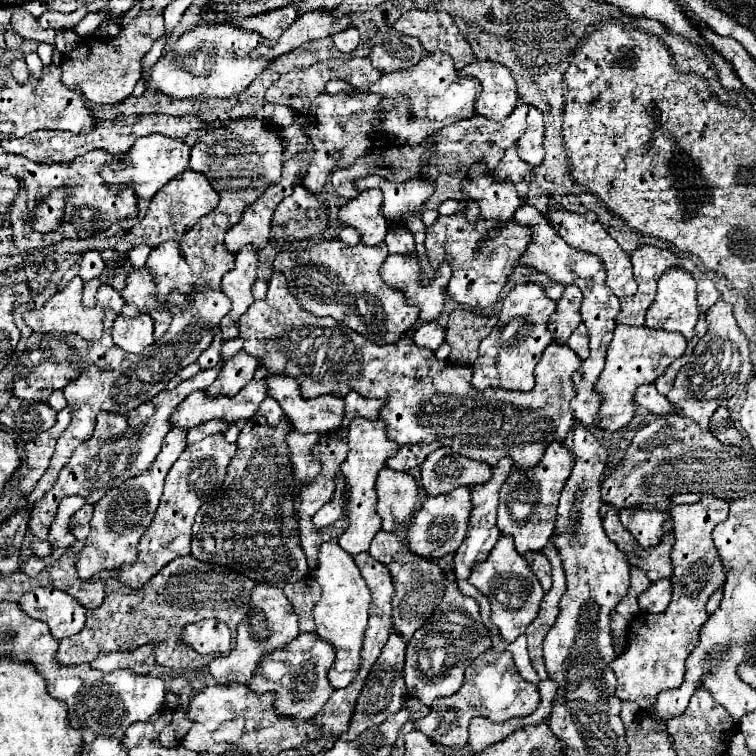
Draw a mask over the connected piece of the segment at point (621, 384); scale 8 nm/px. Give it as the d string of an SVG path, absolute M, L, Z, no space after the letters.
M617 325L613 341L607 347L607 361L605 369L597 381L597 391L603 395L603 405L599 411L597 427L605 431L617 431L625 427L637 409L633 395L639 385L655 383L659 375L665 373L671 361L681 357L687 349L687 339L679 333L669 333L663 329L649 329L649 327L631 327L631 325Z

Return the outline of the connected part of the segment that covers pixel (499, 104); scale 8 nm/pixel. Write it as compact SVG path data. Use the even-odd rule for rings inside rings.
M473 61L459 71L459 75L471 75L481 81L481 95L475 103L479 115L495 121L503 121L519 101L517 81L511 71L497 61Z

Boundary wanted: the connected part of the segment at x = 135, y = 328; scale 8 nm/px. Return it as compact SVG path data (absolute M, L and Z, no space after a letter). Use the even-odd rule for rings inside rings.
M143 313L137 317L119 315L113 323L113 341L117 347L129 353L141 353L145 347L155 343L153 339L153 319Z

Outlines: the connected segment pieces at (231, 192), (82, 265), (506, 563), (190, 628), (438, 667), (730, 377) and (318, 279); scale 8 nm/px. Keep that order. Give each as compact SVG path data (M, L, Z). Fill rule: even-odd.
M253 183L253 187L213 187L221 201L219 205L207 213L203 219L199 219L197 225L193 225L189 231L185 231L179 239L171 239L155 247L147 259L147 267L157 283L157 295L159 301L165 301L167 291L183 291L189 293L191 287L197 287L197 291L219 291L221 277L233 267L235 255L231 255L223 247L223 235L227 227L235 225L241 219L243 207L251 205L259 197L259 183Z
M87 251L87 253L83 253L83 259L79 261L79 277L83 279L83 283L89 283L91 279L99 279L103 267L105 267L105 263L99 257L99 253Z
M503 535L493 551L489 553L487 561L473 567L469 583L475 585L491 603L491 623L499 627L501 637L507 641L515 641L519 635L525 633L527 625L537 617L541 599L545 595L539 579L531 571L531 565L515 551L509 535Z
M209 619L209 621L199 621L199 623L187 625L181 635L181 641L191 645L201 655L227 653L231 635L229 635L229 627L225 623Z
M447 575L447 587L439 609L431 619L415 631L407 643L407 657L403 677L409 689L409 695L419 699L423 705L431 705L439 697L449 697L459 691L463 685L465 669L485 651L491 649L491 635L481 623L479 605L475 599L465 597L453 575Z
M719 299L707 311L707 333L697 341L689 361L679 369L675 385L667 393L667 399L679 409L683 409L679 411L681 417L689 417L703 429L709 429L709 421L715 409L723 405L731 395L735 395L737 389L743 387L753 375L753 363L749 355L749 341L735 321L733 305Z
M323 239L301 251L279 251L273 261L273 271L283 273L291 295L301 307L317 317L333 317L349 329L365 335L375 345L395 343L401 335L415 327L419 307L409 305L405 293L389 287L379 269L389 251L385 243L379 245L347 245L339 239ZM365 303L365 323L359 315L359 305Z

